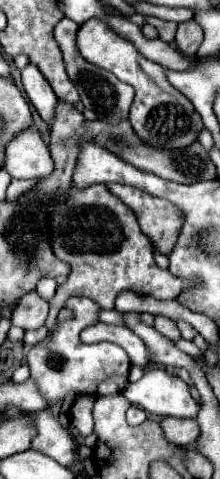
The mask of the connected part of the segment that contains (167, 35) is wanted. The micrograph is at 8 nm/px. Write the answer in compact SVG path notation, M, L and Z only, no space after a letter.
M145 17L145 23L157 27L159 31L159 39L163 39L165 43L171 43L175 39L175 31L177 31L177 23L171 23L171 21L163 21L163 19L157 19L157 17Z

